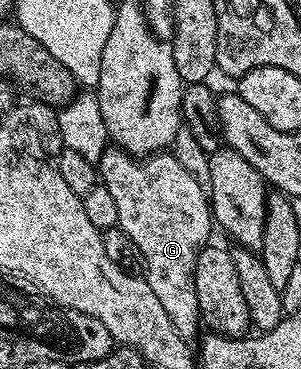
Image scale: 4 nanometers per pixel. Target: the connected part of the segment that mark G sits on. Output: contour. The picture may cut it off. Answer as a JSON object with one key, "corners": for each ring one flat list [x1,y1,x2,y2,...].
{"corners":[[116,147,106,148,99,177,118,208,117,225,141,253,143,276,155,291,155,299,167,311,178,335,192,342,198,336,197,325,202,324,195,295,195,263,210,240,209,228,215,225,206,190,169,151,138,159]]}

